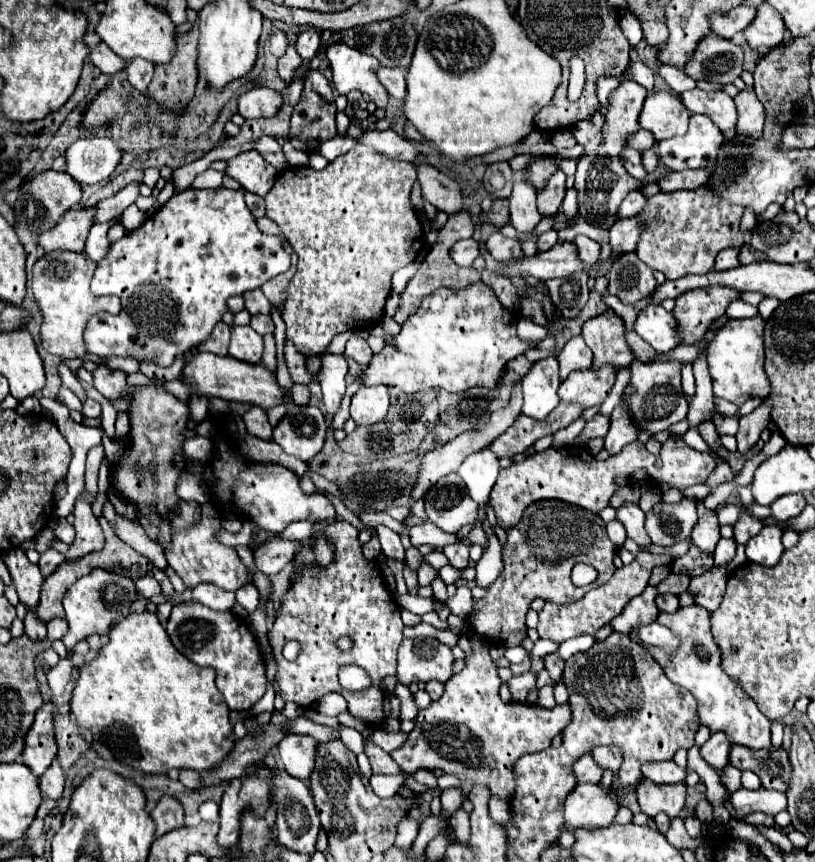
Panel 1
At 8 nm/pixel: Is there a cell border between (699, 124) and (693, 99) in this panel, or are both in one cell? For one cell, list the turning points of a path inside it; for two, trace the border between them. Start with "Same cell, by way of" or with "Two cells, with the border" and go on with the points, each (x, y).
Two cells, with the border (691, 114), (702, 114), (710, 117), (710, 119), (712, 119), (712, 121), (714, 122), (714, 125), (721, 129), (721, 132), (725, 135), (726, 139)

